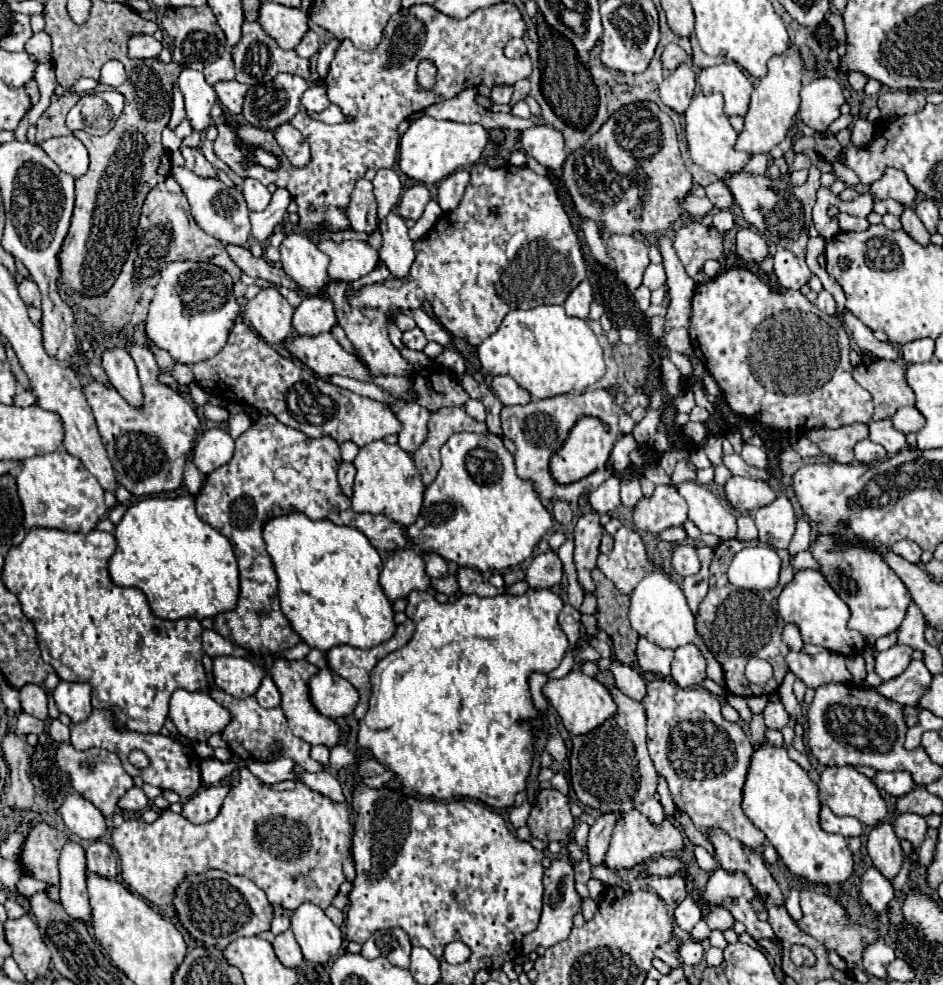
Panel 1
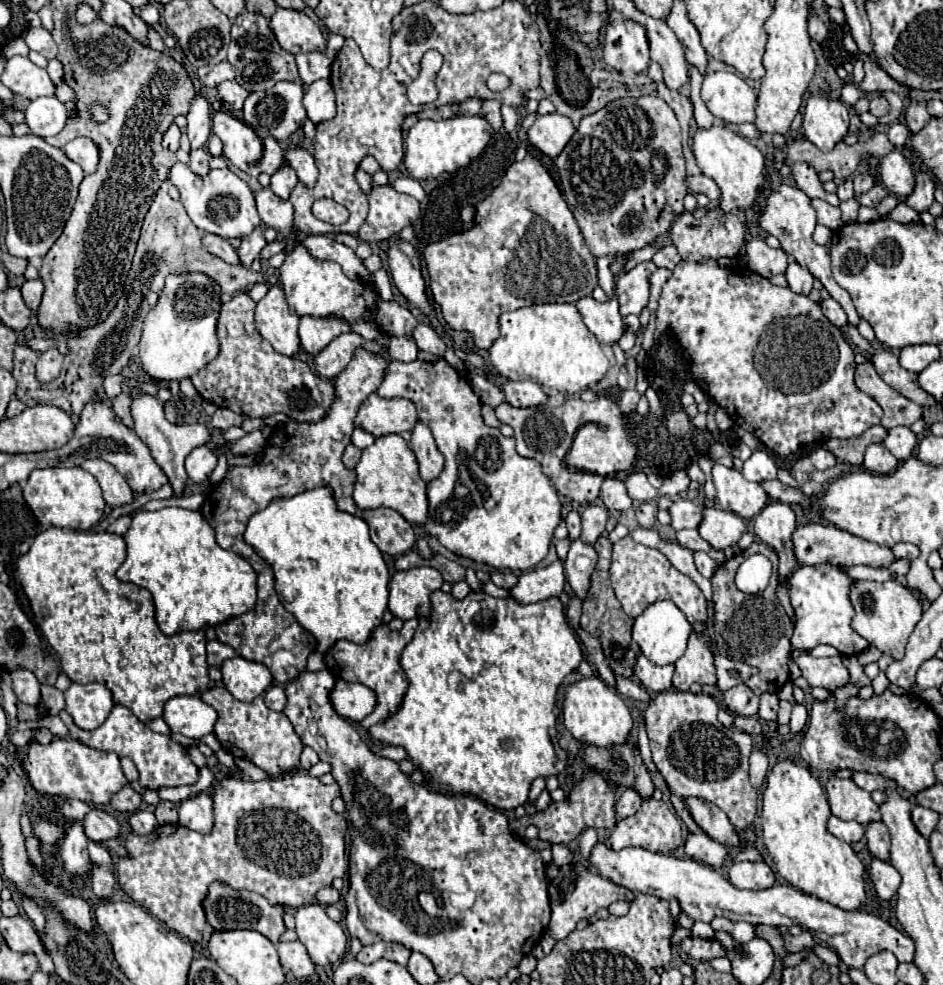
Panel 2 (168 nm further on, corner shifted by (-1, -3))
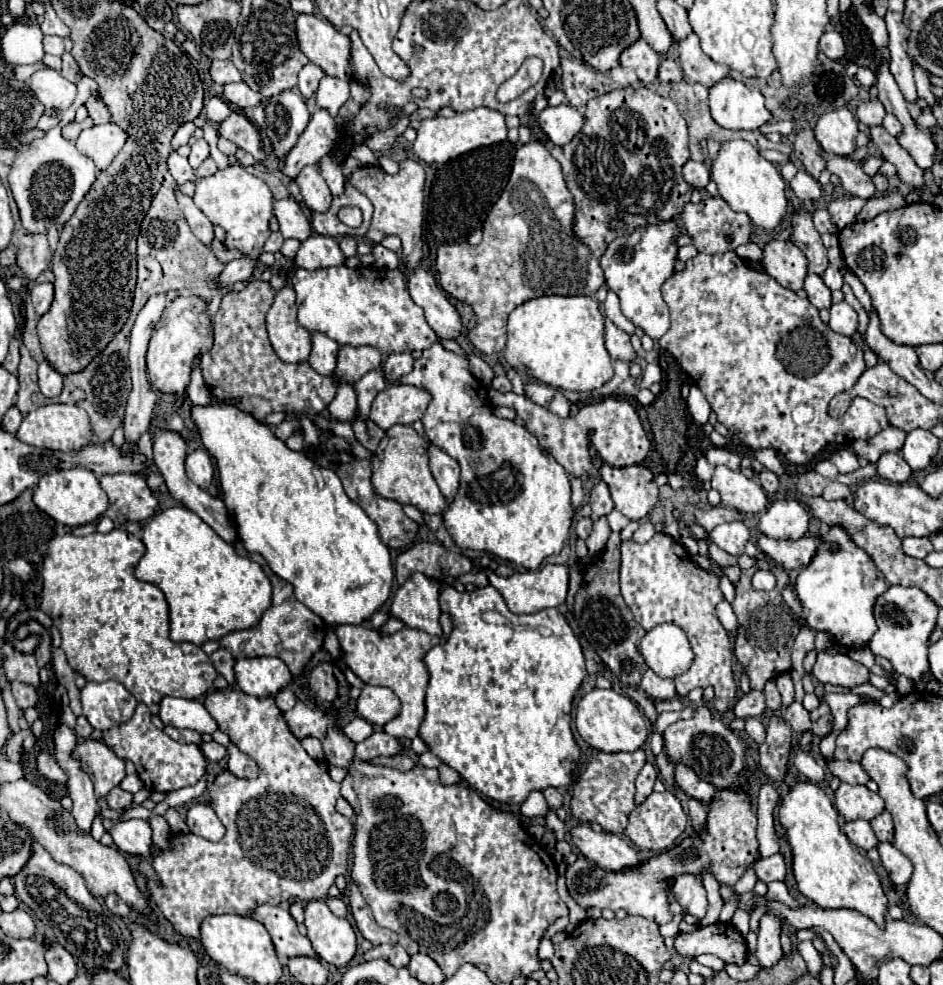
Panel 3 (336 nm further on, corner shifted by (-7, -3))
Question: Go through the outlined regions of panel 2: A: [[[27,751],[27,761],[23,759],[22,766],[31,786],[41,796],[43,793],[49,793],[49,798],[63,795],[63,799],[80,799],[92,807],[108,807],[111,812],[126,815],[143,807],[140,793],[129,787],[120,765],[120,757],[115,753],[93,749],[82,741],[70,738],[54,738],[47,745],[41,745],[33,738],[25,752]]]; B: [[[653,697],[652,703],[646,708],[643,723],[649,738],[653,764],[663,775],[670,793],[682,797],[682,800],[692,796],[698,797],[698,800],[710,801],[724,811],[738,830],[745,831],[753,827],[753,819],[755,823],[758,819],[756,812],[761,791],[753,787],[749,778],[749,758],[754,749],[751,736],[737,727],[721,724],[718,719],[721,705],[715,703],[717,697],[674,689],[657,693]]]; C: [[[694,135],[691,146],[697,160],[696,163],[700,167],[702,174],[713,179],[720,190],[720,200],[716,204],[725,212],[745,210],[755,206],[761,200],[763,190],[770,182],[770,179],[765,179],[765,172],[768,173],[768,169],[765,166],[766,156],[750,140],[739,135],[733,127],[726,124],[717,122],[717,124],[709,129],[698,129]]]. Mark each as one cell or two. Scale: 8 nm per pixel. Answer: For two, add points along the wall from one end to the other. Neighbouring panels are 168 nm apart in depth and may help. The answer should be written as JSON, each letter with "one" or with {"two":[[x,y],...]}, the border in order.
{"A":{"two":[[127,784],[110,797],[107,803],[108,806]]},"B":"one","C":"one"}

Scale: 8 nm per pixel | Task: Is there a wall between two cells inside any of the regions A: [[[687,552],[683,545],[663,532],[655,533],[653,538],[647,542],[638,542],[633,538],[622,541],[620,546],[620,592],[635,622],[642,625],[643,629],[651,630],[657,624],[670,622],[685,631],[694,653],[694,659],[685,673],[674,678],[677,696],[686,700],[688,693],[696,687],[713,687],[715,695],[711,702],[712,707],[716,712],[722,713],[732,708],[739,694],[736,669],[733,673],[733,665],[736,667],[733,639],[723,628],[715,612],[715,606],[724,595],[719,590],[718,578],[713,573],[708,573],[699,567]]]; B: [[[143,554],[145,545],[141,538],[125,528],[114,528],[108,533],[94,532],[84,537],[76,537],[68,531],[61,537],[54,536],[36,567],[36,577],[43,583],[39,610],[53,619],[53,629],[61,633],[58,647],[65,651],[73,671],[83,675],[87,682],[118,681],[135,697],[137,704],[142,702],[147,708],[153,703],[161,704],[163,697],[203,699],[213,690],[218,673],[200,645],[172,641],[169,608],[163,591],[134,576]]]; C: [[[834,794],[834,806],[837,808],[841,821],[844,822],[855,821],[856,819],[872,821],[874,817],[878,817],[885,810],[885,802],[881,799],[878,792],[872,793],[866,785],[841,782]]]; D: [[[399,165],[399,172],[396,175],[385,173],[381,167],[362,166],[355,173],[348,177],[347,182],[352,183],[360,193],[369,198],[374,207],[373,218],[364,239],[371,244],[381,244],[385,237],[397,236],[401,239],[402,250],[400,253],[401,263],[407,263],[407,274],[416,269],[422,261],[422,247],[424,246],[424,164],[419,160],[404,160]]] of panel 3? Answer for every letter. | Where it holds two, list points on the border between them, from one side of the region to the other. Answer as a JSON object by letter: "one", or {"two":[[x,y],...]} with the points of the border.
{"A":"one","B":"one","C":"one","D":"one"}

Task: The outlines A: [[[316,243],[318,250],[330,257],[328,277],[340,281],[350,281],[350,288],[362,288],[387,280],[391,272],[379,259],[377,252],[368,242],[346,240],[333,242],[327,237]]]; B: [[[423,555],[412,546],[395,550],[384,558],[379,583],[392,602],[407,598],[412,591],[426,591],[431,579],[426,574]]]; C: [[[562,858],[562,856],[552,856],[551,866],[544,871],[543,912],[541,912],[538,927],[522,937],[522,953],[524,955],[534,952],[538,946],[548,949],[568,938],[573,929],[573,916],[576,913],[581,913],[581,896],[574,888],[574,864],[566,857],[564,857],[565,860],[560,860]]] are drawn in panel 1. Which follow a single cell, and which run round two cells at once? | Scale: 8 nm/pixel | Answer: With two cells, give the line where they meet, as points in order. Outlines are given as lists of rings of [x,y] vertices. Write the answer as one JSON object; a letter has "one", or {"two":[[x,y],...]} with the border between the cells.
{"A":{"two":[[379,259],[371,271],[350,281]]},"B":"one","C":"one"}

